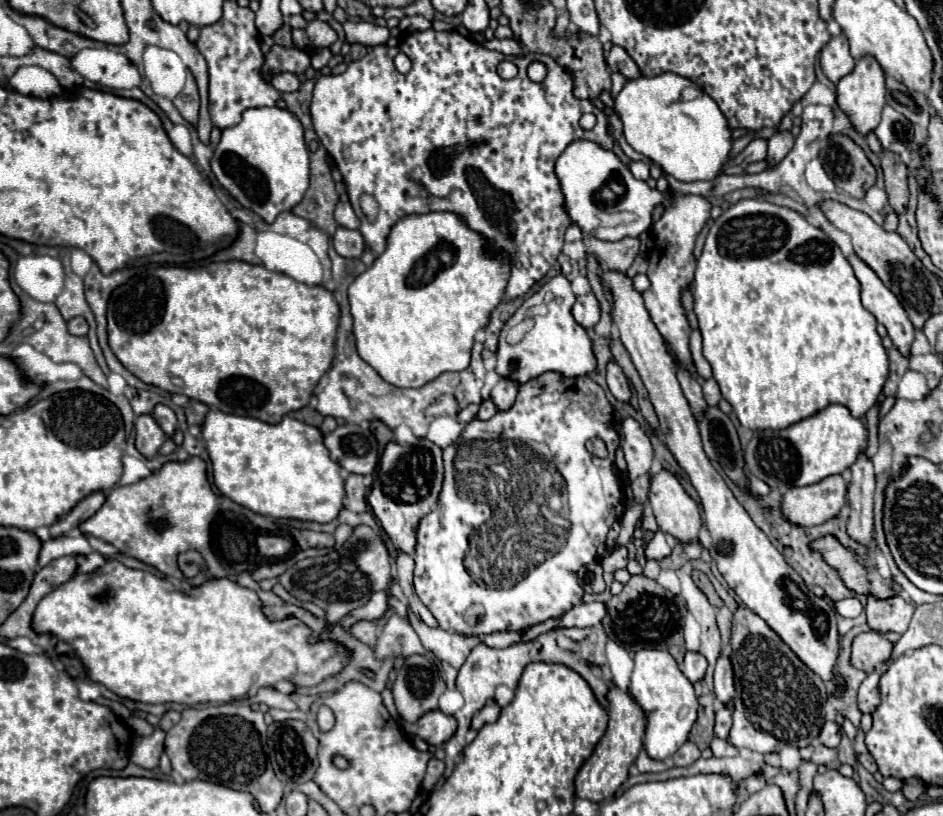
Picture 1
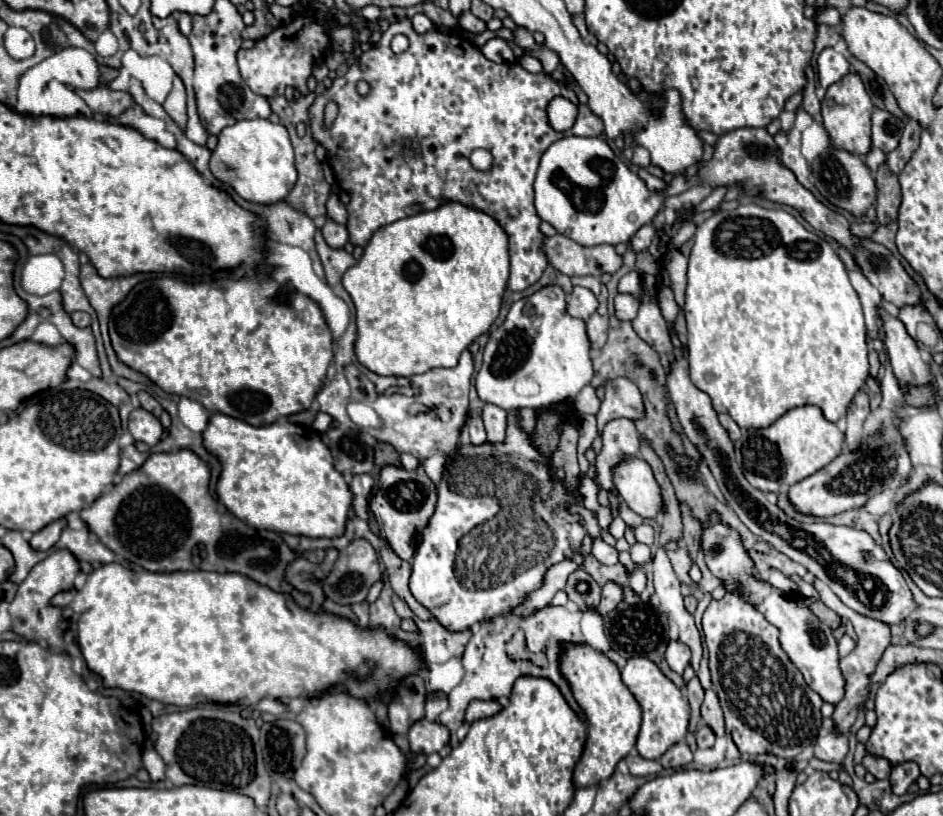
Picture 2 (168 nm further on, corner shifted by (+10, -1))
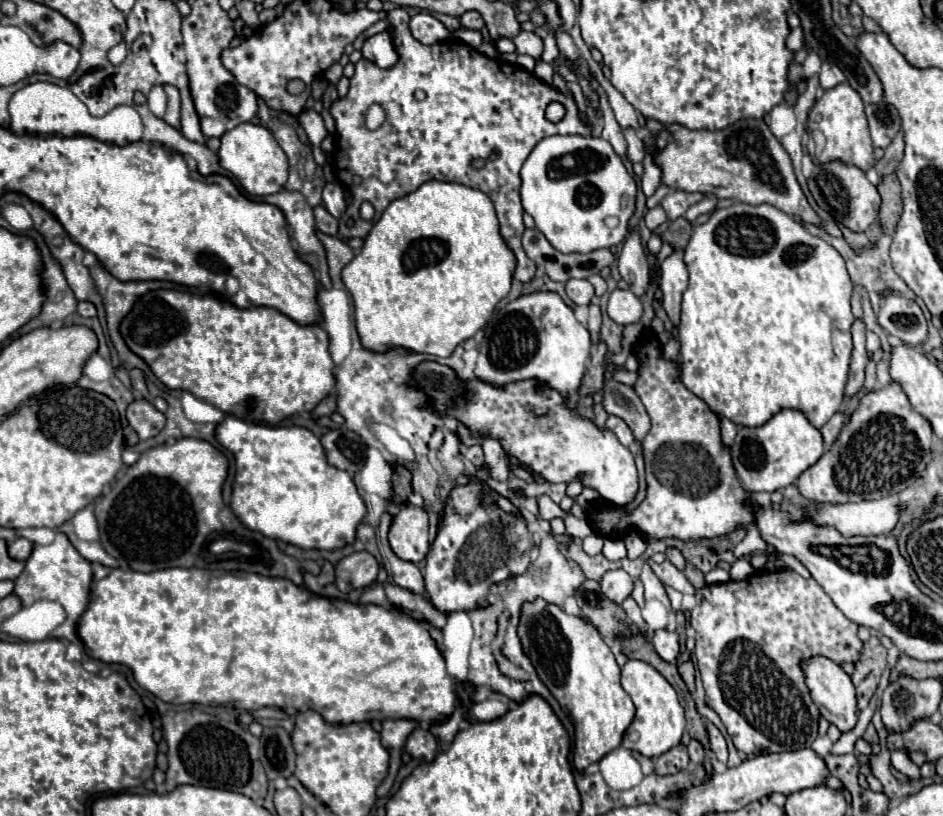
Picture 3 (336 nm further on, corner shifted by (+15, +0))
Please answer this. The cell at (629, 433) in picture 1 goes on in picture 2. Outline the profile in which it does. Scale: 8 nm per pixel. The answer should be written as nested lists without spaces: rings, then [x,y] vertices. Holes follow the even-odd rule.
[[[614,419],[602,429],[602,449],[596,453],[596,481],[612,491],[612,469],[624,459],[640,453],[640,435],[630,419]]]

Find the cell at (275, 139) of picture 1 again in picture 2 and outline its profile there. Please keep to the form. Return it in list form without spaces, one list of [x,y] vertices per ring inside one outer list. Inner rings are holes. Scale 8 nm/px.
[[[268,119],[238,121],[218,135],[218,147],[212,151],[210,171],[216,179],[226,181],[234,191],[252,203],[282,201],[296,183],[294,151],[284,125]]]

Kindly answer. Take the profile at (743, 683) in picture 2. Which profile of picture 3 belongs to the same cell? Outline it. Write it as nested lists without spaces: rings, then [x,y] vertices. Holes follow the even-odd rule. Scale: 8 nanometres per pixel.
[[[789,568],[757,570],[749,578],[725,584],[703,586],[697,590],[697,606],[691,610],[691,626],[695,628],[695,656],[701,680],[707,692],[707,704],[719,714],[735,748],[739,752],[785,752],[809,748],[817,738],[819,708],[809,696],[799,660],[813,654],[823,654],[841,662],[857,662],[861,654],[861,640],[857,638],[857,624],[831,602],[825,590],[813,580],[801,578]]]

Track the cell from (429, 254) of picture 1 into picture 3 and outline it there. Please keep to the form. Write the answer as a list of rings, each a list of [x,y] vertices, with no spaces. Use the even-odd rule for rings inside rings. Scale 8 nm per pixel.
[[[431,180],[431,182],[421,184],[415,192],[411,192],[411,194],[407,194],[403,198],[397,198],[397,200],[393,200],[387,206],[387,210],[383,212],[383,216],[379,218],[379,222],[367,234],[361,252],[343,268],[341,278],[343,278],[345,288],[353,296],[355,326],[357,326],[357,332],[359,332],[359,338],[361,338],[363,348],[367,348],[371,352],[379,352],[379,354],[385,354],[385,352],[389,352],[393,348],[403,348],[403,350],[407,350],[411,354],[433,354],[433,356],[439,356],[439,358],[447,358],[447,356],[453,354],[453,350],[457,348],[457,344],[461,344],[467,338],[475,336],[475,332],[479,332],[485,326],[485,322],[489,320],[489,316],[495,310],[495,304],[509,294],[513,268],[515,268],[513,252],[509,252],[507,244],[501,240],[499,222],[497,222],[497,216],[495,216],[493,202],[483,192],[477,192],[477,190],[467,188],[463,184]]]

